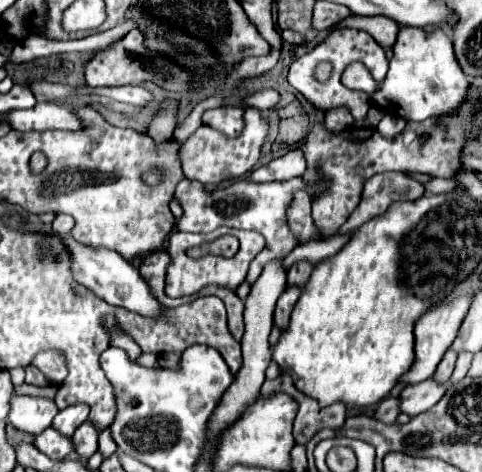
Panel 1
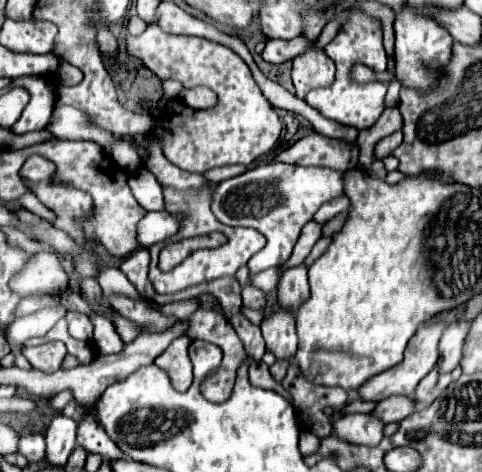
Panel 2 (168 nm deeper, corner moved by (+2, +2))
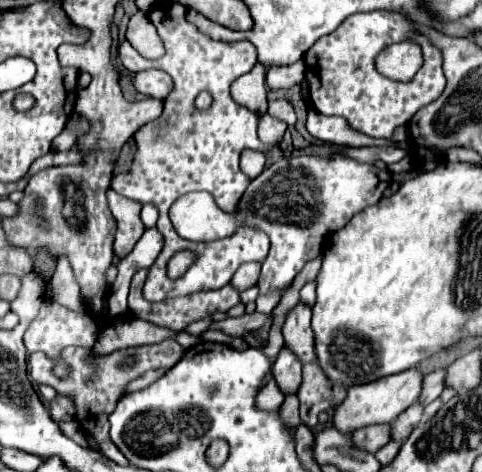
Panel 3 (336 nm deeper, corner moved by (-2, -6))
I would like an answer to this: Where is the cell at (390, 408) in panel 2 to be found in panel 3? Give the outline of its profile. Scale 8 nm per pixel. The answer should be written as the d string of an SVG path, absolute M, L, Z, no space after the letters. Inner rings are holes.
M390 424L366 426L366 428L360 428L352 434L352 444L356 448L366 450L366 452L376 452L388 442L390 442Z

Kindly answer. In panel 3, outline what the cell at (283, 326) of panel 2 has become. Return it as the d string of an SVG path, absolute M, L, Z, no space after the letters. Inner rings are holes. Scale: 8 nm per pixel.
M282 348L276 364L272 366L272 374L274 374L276 386L284 396L298 392L302 382L302 364L288 348Z

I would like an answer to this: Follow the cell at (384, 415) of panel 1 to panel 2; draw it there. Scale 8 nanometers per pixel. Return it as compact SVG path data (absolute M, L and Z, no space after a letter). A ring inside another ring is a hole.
M346 414L334 422L334 434L352 444L376 446L384 436L384 422L374 414Z

